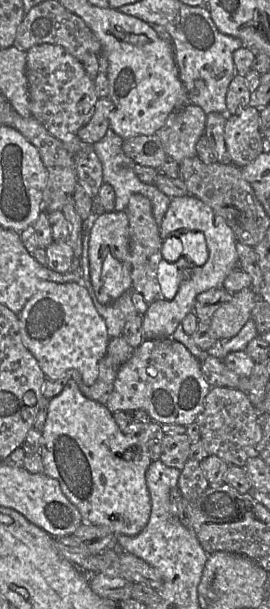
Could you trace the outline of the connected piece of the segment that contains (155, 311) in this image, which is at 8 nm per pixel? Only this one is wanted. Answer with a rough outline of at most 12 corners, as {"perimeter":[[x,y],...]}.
{"perimeter":[[193,195],[160,224],[180,241],[183,276],[142,315],[146,338],[171,337],[199,293],[239,264],[224,218]]}

